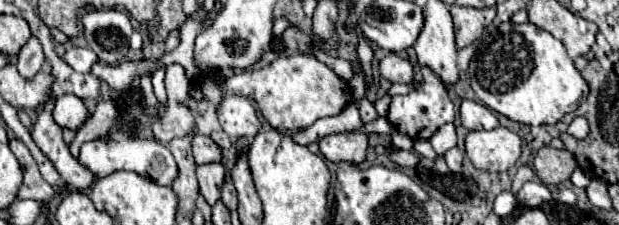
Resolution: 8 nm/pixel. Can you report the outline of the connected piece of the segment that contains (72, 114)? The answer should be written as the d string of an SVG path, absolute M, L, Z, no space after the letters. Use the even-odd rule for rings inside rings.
M61 95L55 101L53 107L53 121L59 127L69 127L73 131L77 131L87 119L87 109L83 105L83 101L79 101L73 95Z

